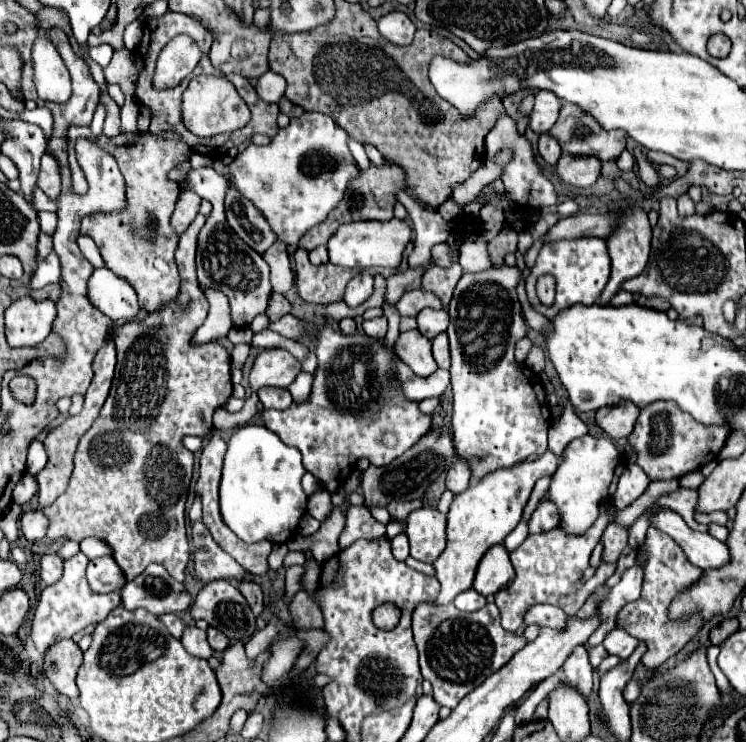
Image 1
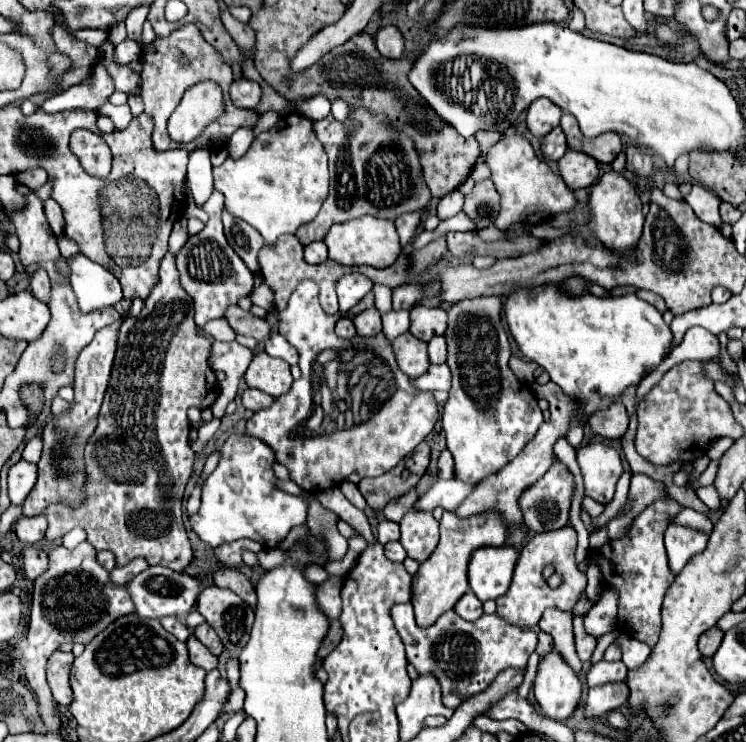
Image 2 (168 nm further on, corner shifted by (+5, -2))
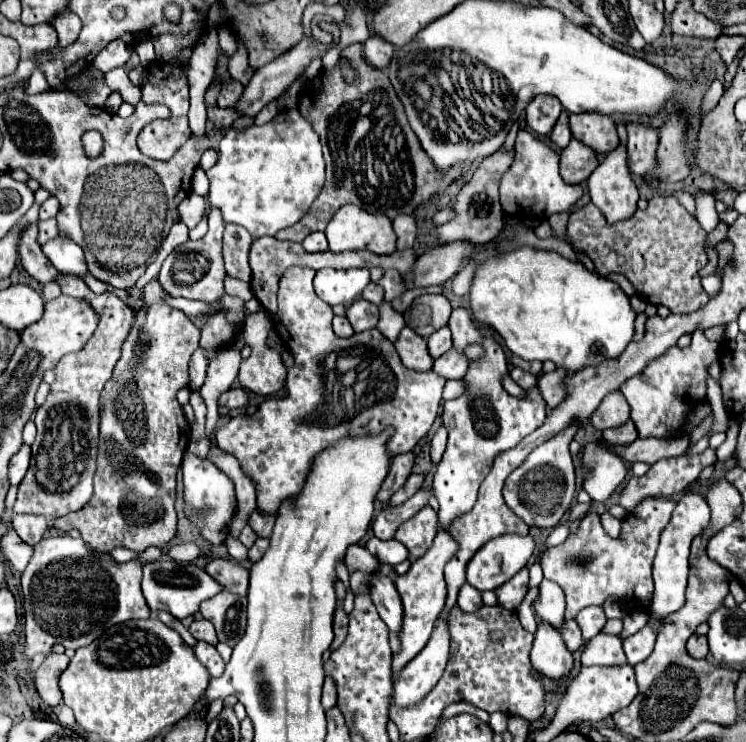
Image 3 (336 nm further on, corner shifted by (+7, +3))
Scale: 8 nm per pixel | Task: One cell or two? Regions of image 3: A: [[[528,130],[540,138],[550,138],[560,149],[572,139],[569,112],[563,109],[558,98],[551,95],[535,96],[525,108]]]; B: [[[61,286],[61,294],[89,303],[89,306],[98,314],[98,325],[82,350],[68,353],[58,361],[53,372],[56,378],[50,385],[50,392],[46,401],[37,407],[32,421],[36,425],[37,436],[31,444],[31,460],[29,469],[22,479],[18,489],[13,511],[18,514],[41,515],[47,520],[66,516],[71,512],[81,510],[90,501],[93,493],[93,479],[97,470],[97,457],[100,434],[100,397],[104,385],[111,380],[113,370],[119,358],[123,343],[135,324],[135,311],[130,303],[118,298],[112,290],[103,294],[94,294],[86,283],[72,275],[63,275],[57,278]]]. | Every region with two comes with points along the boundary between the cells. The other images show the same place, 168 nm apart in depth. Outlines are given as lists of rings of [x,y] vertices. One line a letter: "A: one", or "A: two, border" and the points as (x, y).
A: two, border (563, 109), (550, 130), (548, 137)
B: one

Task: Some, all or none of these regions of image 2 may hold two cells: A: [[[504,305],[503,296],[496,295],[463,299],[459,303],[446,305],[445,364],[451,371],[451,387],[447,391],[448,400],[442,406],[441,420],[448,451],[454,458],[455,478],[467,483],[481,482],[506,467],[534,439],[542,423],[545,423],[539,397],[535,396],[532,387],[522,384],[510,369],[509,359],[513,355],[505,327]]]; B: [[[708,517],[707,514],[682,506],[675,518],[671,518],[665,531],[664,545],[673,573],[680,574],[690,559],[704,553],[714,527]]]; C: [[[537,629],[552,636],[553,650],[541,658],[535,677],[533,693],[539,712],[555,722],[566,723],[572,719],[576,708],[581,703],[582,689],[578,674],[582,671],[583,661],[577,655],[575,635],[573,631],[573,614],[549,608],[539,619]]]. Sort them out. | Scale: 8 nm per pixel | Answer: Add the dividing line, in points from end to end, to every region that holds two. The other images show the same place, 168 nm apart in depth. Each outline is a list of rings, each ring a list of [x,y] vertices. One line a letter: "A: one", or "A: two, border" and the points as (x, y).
A: one
B: two, border (671, 522), (675, 521), (682, 525), (690, 526), (704, 532), (708, 536)
C: two, border (553, 650), (564, 661), (577, 674)

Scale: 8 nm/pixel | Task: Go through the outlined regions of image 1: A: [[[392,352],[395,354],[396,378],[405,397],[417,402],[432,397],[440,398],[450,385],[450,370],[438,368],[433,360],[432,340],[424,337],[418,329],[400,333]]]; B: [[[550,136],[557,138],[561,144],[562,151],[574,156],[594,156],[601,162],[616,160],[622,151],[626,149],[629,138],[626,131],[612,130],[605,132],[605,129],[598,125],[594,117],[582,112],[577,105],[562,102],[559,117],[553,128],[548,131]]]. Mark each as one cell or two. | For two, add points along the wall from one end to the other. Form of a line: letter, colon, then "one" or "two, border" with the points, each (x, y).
A: two, border (395, 358), (398, 357), (419, 375), (427, 375), (438, 368)
B: one

